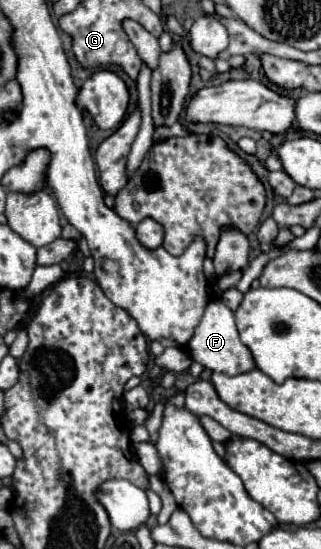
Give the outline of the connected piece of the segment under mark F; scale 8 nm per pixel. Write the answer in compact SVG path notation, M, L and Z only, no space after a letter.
M212 299L206 305L206 311L204 311L200 323L196 325L194 335L188 341L186 349L196 363L200 363L202 367L206 367L210 371L216 371L216 373L240 375L240 373L246 373L246 371L256 367L254 359L252 359L252 353L248 351L248 347L238 337L236 323L234 323L234 313L220 299Z

